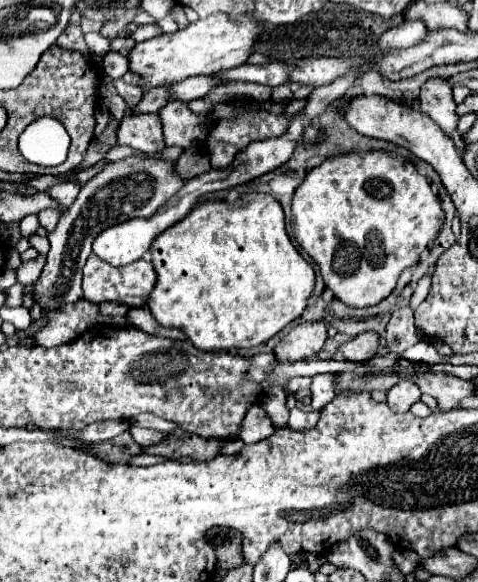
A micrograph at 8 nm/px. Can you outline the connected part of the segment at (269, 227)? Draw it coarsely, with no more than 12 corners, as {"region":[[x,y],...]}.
{"region":[[266,193],[153,241],[147,305],[203,351],[303,313],[313,267]]}

